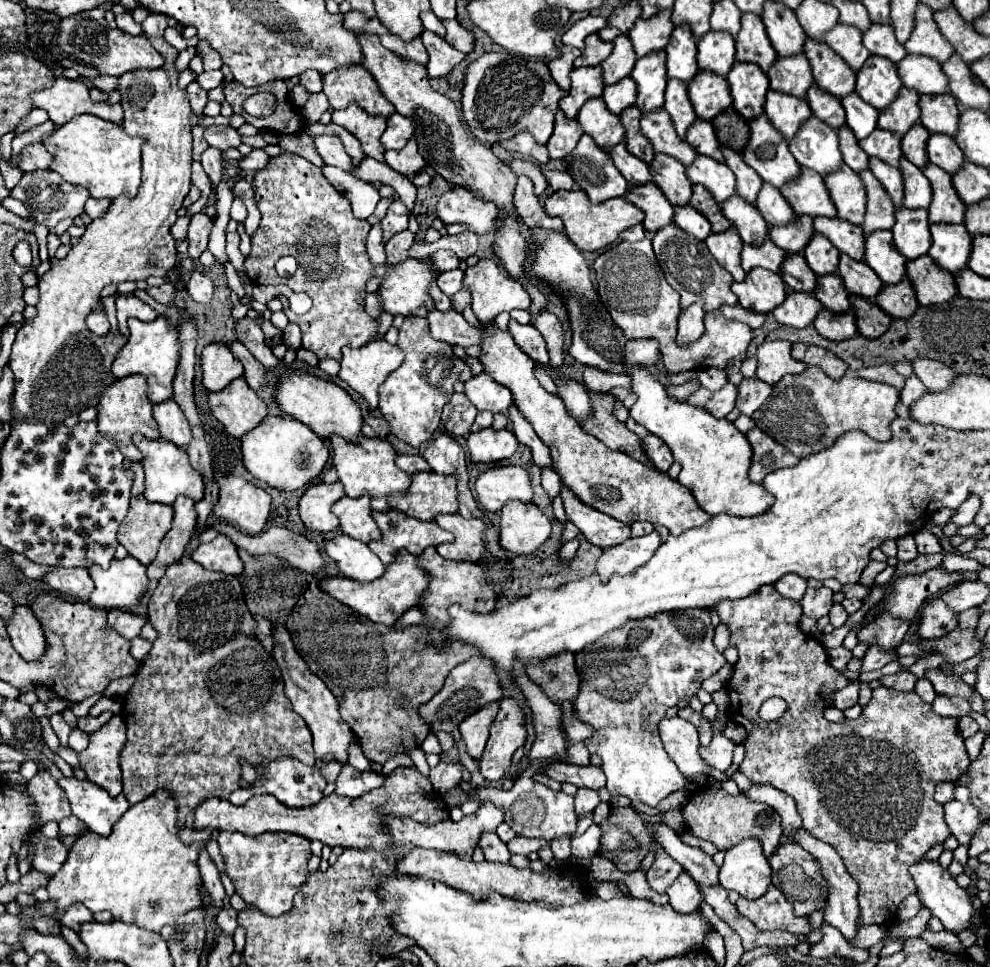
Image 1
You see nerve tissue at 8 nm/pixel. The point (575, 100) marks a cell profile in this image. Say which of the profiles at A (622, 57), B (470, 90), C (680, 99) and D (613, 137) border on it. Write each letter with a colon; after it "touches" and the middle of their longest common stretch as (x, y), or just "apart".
A: touches (602, 74)
B: touches (561, 98)
C: apart
D: touches (585, 102)

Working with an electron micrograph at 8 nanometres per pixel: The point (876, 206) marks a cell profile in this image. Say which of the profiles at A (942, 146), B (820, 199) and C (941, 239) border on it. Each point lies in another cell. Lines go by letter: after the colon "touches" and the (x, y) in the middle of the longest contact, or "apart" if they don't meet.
A: apart
B: apart
C: apart

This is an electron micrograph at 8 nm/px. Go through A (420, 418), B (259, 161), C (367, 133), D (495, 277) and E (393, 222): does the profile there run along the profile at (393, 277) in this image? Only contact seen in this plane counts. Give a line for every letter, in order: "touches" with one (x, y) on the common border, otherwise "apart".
A: touches (415, 315)
B: apart
C: apart
D: apart
E: apart

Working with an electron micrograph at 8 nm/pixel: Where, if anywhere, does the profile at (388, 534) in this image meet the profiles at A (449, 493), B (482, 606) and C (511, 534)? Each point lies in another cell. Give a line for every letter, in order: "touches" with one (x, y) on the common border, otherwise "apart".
A: touches (411, 516)
B: touches (425, 548)
C: apart

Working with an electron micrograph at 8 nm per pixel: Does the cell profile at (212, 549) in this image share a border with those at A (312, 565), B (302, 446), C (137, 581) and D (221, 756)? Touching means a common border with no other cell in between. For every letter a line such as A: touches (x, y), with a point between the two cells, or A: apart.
A: touches (232, 541)
B: apart
C: apart
D: touches (209, 569)

